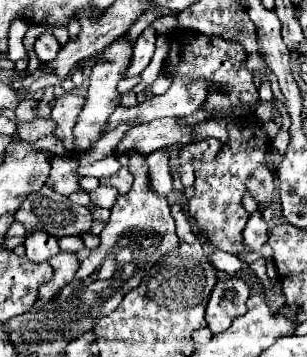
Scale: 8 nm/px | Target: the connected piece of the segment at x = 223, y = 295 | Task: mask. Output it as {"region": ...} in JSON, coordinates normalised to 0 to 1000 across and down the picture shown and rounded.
{"region":[[[785,773],[720,779],[694,807],[668,868],[681,924],[694,936],[739,924],[772,885],[798,880],[805,835],[811,835],[805,784],[792,784]]]}

